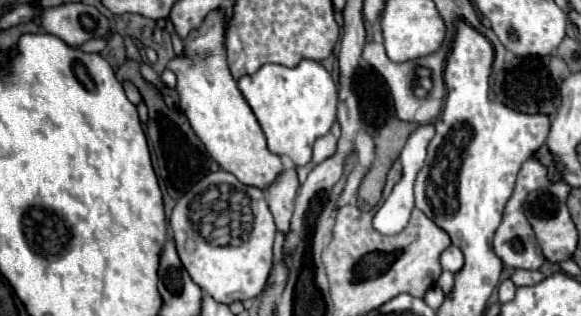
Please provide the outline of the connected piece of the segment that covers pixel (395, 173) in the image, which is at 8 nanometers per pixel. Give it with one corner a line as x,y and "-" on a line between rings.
396,160
396,162
394,162
394,166
392,166
392,168
390,168
390,172
388,172
388,180
386,180
384,194
390,194
390,192
392,192
392,188
394,188
394,184
396,184
400,178
402,178
402,166
400,166
400,162

